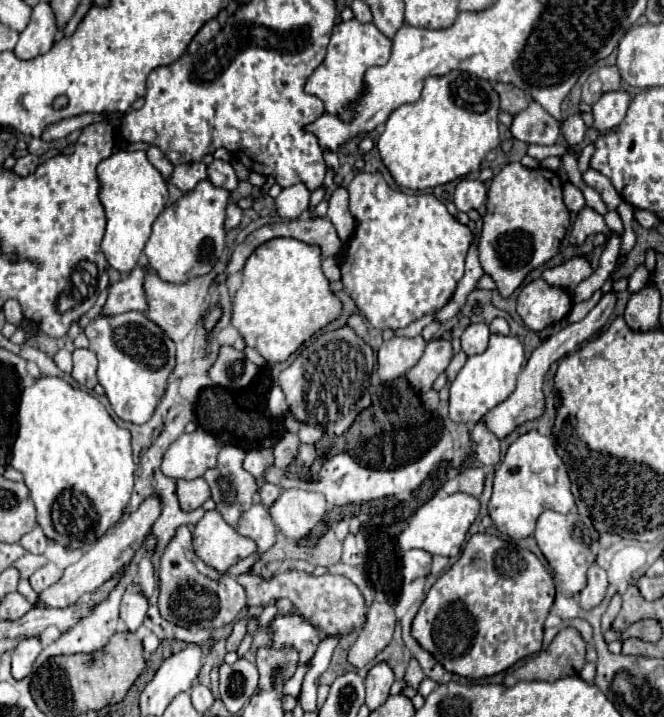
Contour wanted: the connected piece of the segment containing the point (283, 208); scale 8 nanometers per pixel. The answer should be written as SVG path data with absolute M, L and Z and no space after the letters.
M294 184L294 186L284 188L280 196L276 198L278 216L284 220L302 216L302 212L308 210L308 200L310 200L310 192L304 184Z

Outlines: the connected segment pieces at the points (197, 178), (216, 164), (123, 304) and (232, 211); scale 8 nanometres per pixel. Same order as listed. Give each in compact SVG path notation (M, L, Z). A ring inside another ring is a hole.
M192 162L190 164L180 164L174 168L172 174L172 184L176 184L184 194L192 192L198 182L206 180L207 165L203 162Z
M214 160L208 166L208 180L214 186L224 188L228 192L232 192L238 186L238 178L234 174L234 168L230 166L230 162L224 162L224 160Z
M138 264L126 278L114 282L108 288L108 300L100 312L100 316L116 316L128 310L146 310L144 298L144 264Z
M230 204L228 210L226 210L226 222L224 222L226 232L238 228L238 224L240 224L240 216L242 216L242 210L240 210L236 204Z

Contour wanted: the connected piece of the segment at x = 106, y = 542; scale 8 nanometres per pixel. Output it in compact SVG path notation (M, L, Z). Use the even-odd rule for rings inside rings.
M156 498L144 500L136 512L124 516L124 520L120 524L116 524L110 532L106 532L94 546L90 546L90 550L76 564L68 566L64 570L64 576L56 584L42 590L38 594L36 606L40 606L40 608L68 608L68 606L80 602L86 594L100 588L108 578L112 578L134 556L136 548L142 546L146 534L150 532L152 524L156 522L158 516L160 516L160 500L156 500Z

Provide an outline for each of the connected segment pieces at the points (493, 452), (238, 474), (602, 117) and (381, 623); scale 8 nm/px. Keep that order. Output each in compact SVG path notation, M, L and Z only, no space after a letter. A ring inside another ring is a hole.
M480 420L470 430L470 442L476 454L476 460L484 466L496 466L500 462L500 442Z
M224 446L218 454L216 468L204 474L210 486L216 510L222 514L226 524L238 526L240 516L252 506L252 494L258 490L256 480L242 468L244 450L238 446ZM232 494L232 500L228 500Z
M622 90L606 92L604 96L600 96L600 100L592 106L594 128L602 134L614 130L624 120L628 104L630 104L630 96Z
M374 602L368 608L358 640L348 650L348 662L356 668L364 668L370 660L374 660L374 656L392 640L396 623L394 610L388 602Z

